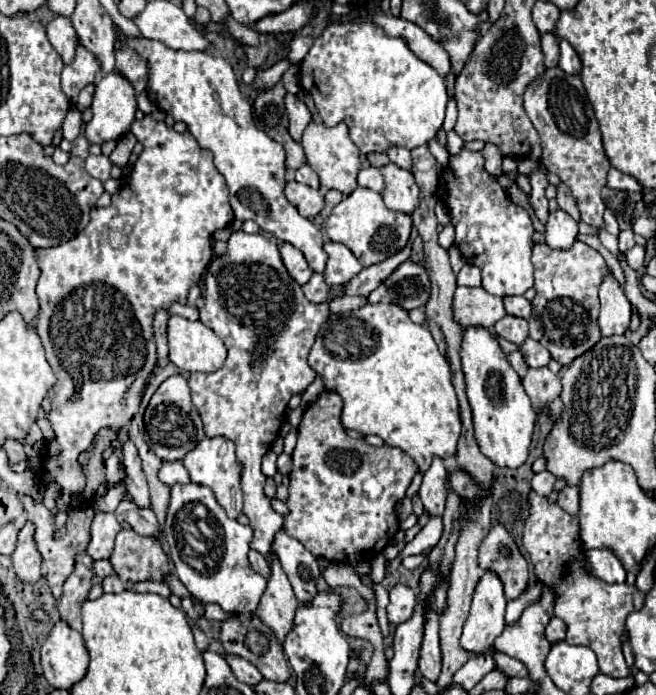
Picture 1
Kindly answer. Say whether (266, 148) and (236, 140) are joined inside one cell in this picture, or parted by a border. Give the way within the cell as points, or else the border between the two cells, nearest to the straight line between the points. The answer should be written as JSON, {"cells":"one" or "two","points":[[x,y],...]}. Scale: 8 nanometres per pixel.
{"cells":"one","points":[[250,143]]}

